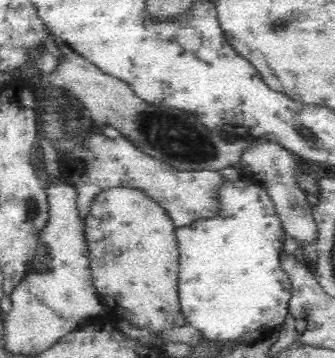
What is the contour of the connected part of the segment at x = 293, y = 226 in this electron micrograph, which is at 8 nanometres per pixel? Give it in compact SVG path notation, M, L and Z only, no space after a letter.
M258 139L256 145L243 152L240 164L248 177L262 181L276 205L276 211L282 221L282 226L290 238L294 238L297 248L308 248L315 246L318 238L318 227L314 220L313 207L310 207L306 195L297 187L293 178L293 168L296 166L296 156L290 151L286 151L277 143L268 139Z

